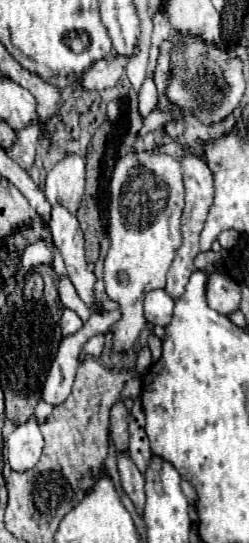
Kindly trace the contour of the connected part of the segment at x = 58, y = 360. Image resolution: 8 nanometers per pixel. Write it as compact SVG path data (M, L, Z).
M109 312L103 316L91 314L89 322L73 336L67 336L61 340L59 344L59 352L49 368L45 386L43 386L43 400L47 400L49 404L61 404L73 388L73 380L75 380L75 370L79 366L79 352L81 346L97 332L105 332L109 330L111 324L115 324L117 320L121 320L121 312Z

